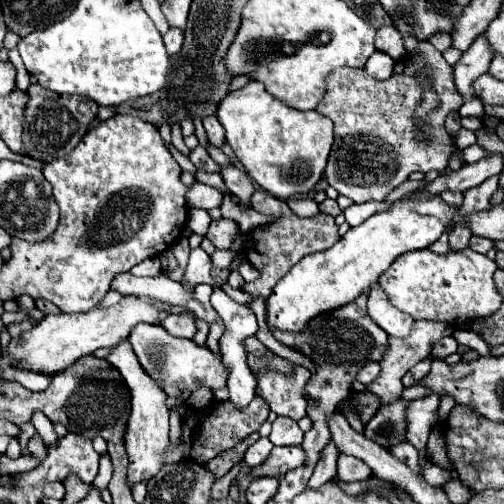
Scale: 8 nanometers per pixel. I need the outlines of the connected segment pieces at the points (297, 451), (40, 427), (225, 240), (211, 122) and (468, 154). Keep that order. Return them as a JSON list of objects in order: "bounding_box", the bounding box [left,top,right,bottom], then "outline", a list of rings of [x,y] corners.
[{"bounding_box":[253,445,305,477],"outline":[[[293,445],[293,447],[275,447],[273,453],[269,455],[269,459],[253,469],[253,477],[265,477],[265,475],[273,475],[277,473],[279,477],[285,475],[287,471],[299,467],[305,463],[305,449],[301,449],[301,445]]]},{"bounding_box":[31,412,59,445],"outline":[[[35,412],[31,418],[31,423],[42,437],[45,445],[55,445],[58,442],[59,437],[54,431],[53,424],[42,412]]]},{"bounding_box":[207,219,239,249],"outline":[[[219,219],[213,221],[209,231],[207,231],[207,239],[217,247],[217,249],[229,249],[233,243],[235,233],[239,231],[239,225],[235,221],[227,221],[227,219]]]},{"bounding_box":[203,115,225,147],"outline":[[[209,115],[203,119],[203,127],[207,131],[207,139],[209,143],[213,143],[215,147],[221,147],[225,143],[225,129],[223,125],[217,121],[215,115]]]},{"bounding_box":[463,143,487,163],"outline":[[[477,143],[475,145],[471,145],[471,147],[467,147],[465,151],[463,151],[463,157],[465,157],[465,163],[473,163],[473,161],[479,161],[481,157],[485,157],[487,155],[487,151],[483,149],[483,147],[479,147]]]}]

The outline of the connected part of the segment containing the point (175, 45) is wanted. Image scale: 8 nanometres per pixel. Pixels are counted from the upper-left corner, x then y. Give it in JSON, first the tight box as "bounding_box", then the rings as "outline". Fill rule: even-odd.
{"bounding_box":[163,29,183,55],"outline":[[[169,29],[169,33],[163,35],[163,41],[165,41],[165,47],[167,47],[169,55],[179,53],[181,51],[181,41],[183,41],[183,29]]]}

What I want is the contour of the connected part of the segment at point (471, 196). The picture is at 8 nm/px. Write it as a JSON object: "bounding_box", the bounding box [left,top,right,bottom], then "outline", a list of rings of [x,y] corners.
{"bounding_box":[463,175,499,211],"outline":[[[499,175],[489,177],[485,183],[481,183],[479,187],[473,187],[465,193],[465,201],[463,205],[471,205],[471,211],[481,211],[481,209],[489,209],[489,199],[493,197],[493,193],[497,191],[497,183],[499,183]]]}

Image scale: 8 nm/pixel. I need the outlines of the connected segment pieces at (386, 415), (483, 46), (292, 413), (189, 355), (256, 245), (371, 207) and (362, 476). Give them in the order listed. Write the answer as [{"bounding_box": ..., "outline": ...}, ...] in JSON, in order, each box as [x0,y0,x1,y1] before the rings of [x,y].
[{"bounding_box":[365,397,409,447],"outline":[[[403,397],[379,407],[379,411],[365,425],[365,437],[383,447],[393,447],[401,441],[407,441],[407,407],[409,401],[405,401]]]},{"bounding_box":[453,35,493,99],"outline":[[[485,35],[477,37],[473,41],[473,45],[463,53],[463,57],[459,59],[459,63],[453,67],[453,75],[455,75],[455,87],[457,91],[463,95],[463,99],[471,99],[473,89],[471,83],[487,73],[489,69],[489,61],[493,59],[493,49],[489,49],[489,41],[485,41]]]},{"bounding_box":[247,353,311,421],"outline":[[[253,353],[247,357],[251,369],[257,373],[257,393],[269,403],[271,411],[295,421],[305,417],[305,385],[309,383],[311,373],[303,365],[297,365],[293,377],[281,377],[269,369],[269,357],[259,359]]]},{"bounding_box":[129,323,227,389],"outline":[[[141,323],[131,331],[129,341],[131,341],[135,355],[137,355],[139,363],[143,365],[143,369],[159,383],[177,385],[179,381],[185,381],[187,387],[195,385],[195,383],[203,383],[209,389],[217,389],[227,383],[227,369],[223,367],[219,355],[213,355],[207,347],[195,345],[191,339],[181,339],[181,337],[169,335],[161,325]]]},{"bounding_box":[243,189,341,301],"outline":[[[257,189],[251,197],[251,207],[257,213],[267,215],[271,221],[253,229],[251,233],[247,233],[247,243],[245,243],[245,257],[247,261],[259,271],[259,279],[245,283],[243,291],[251,295],[251,299],[263,299],[267,301],[271,295],[271,289],[275,287],[275,283],[297,263],[301,261],[305,255],[317,253],[317,251],[325,251],[331,245],[335,245],[341,237],[339,237],[339,227],[335,223],[335,219],[327,213],[317,213],[313,217],[297,217],[283,199],[277,199],[261,189]]]},{"bounding_box":[343,203,389,227],"outline":[[[361,203],[361,205],[351,205],[349,209],[343,211],[347,223],[353,227],[353,225],[361,225],[365,219],[369,219],[371,215],[375,215],[377,211],[385,211],[389,209],[389,203]]]},{"bounding_box":[337,455,373,481],"outline":[[[341,455],[337,461],[337,479],[339,481],[365,481],[373,473],[371,469],[357,457]]]}]

